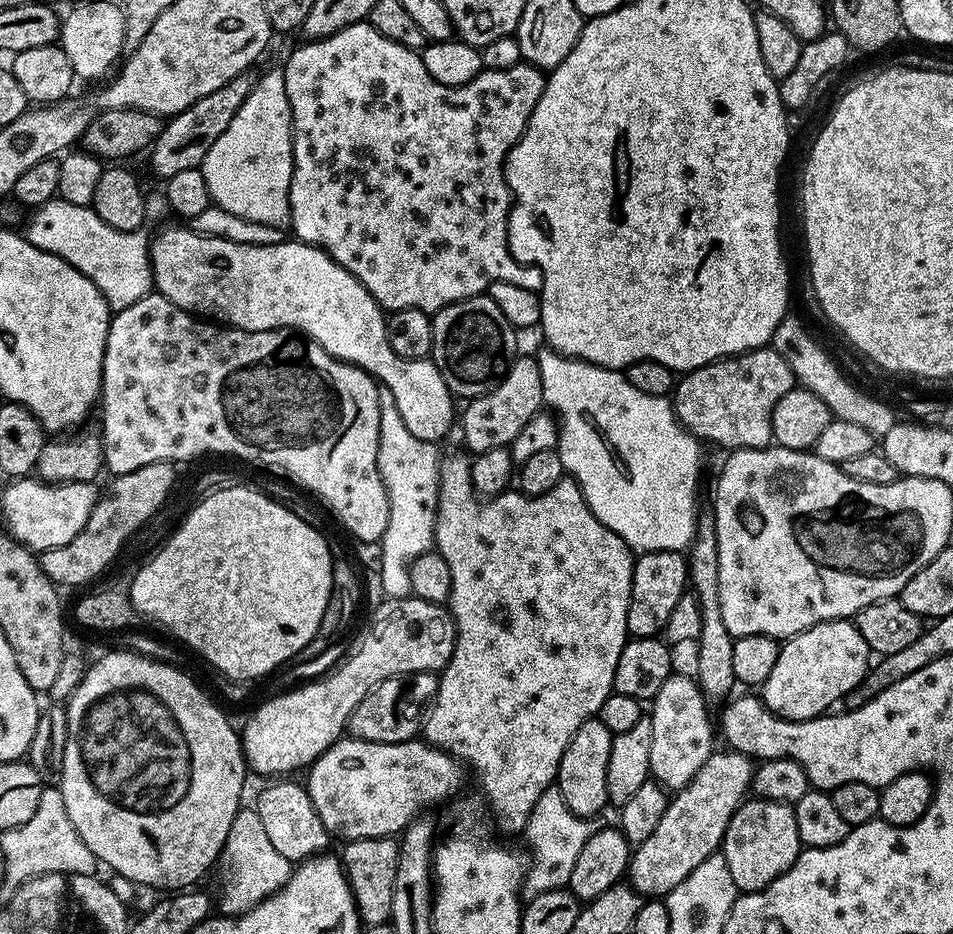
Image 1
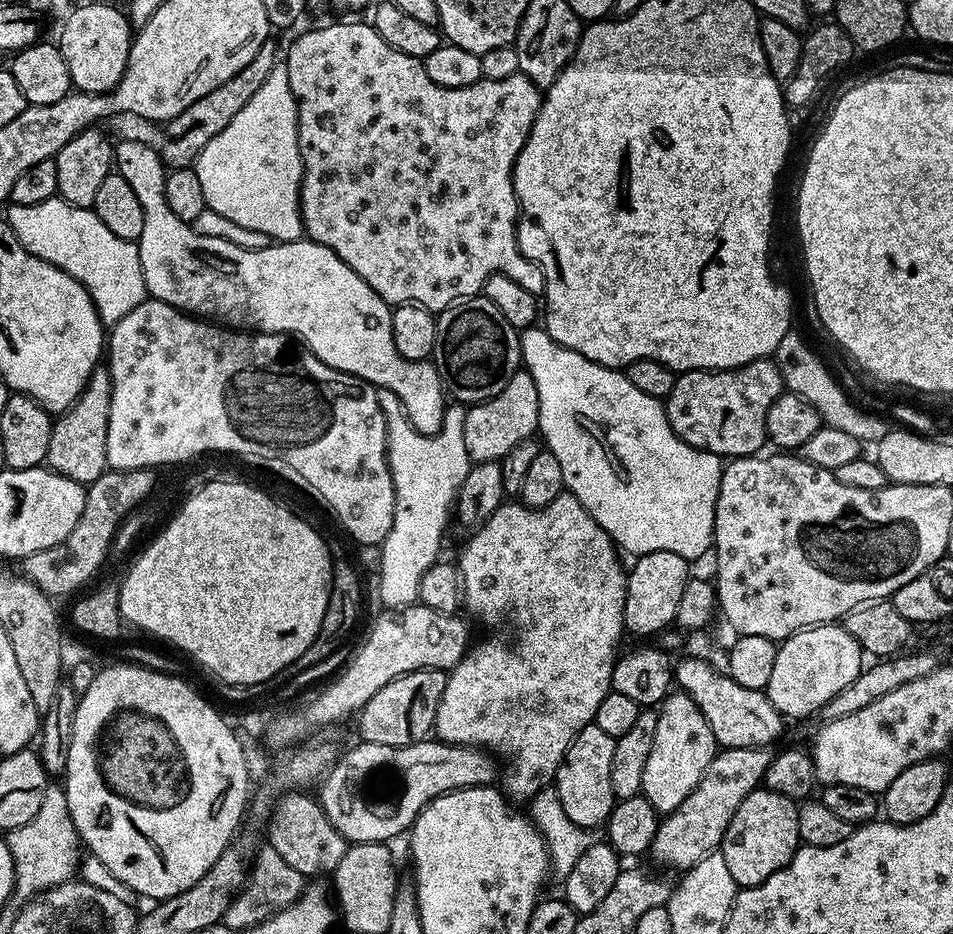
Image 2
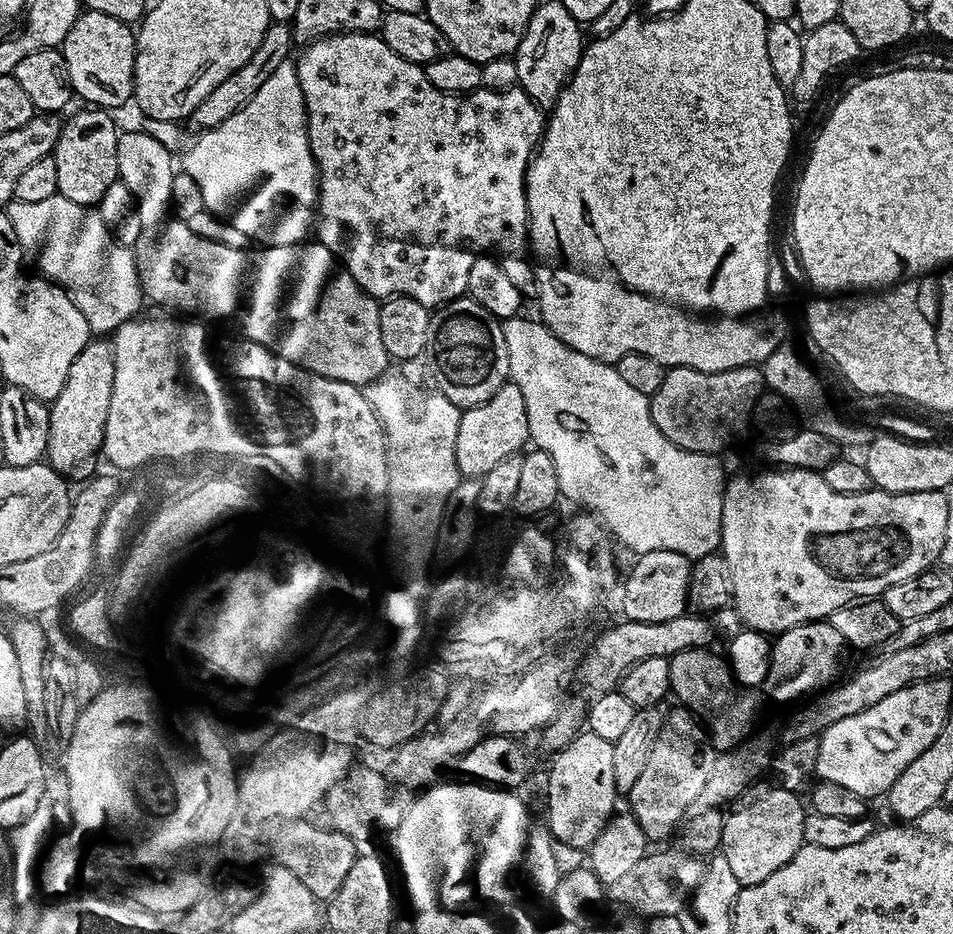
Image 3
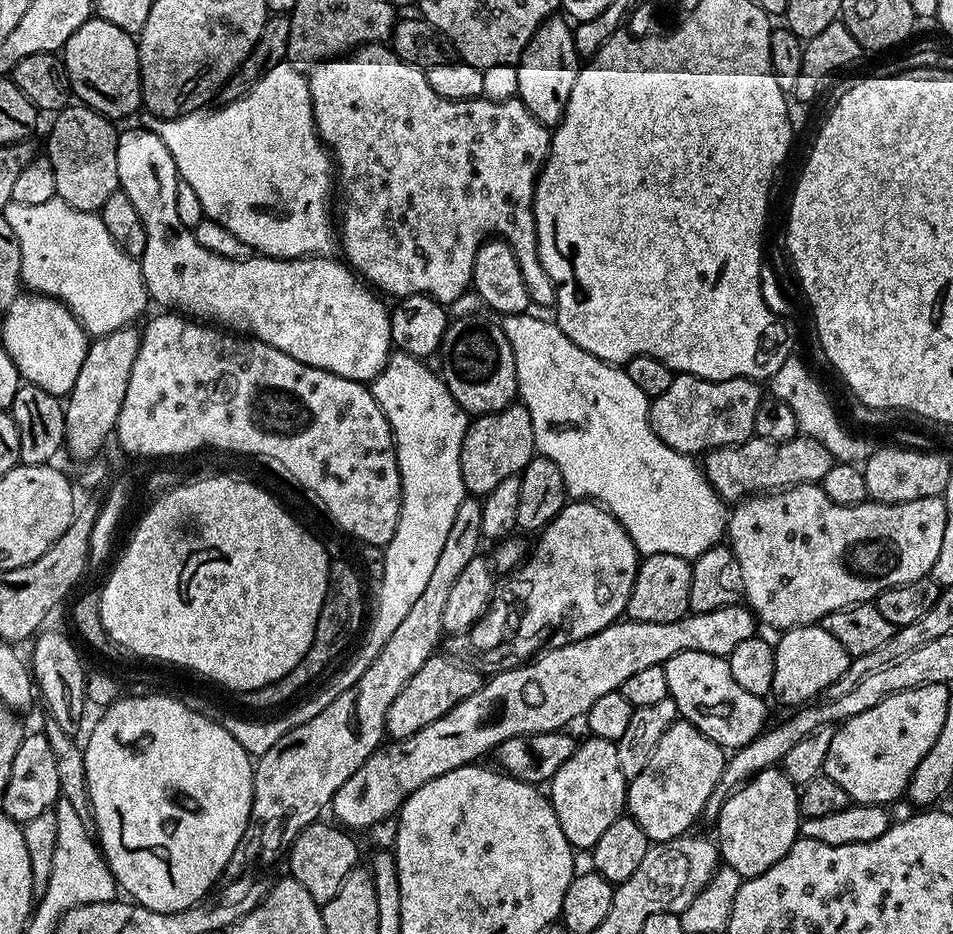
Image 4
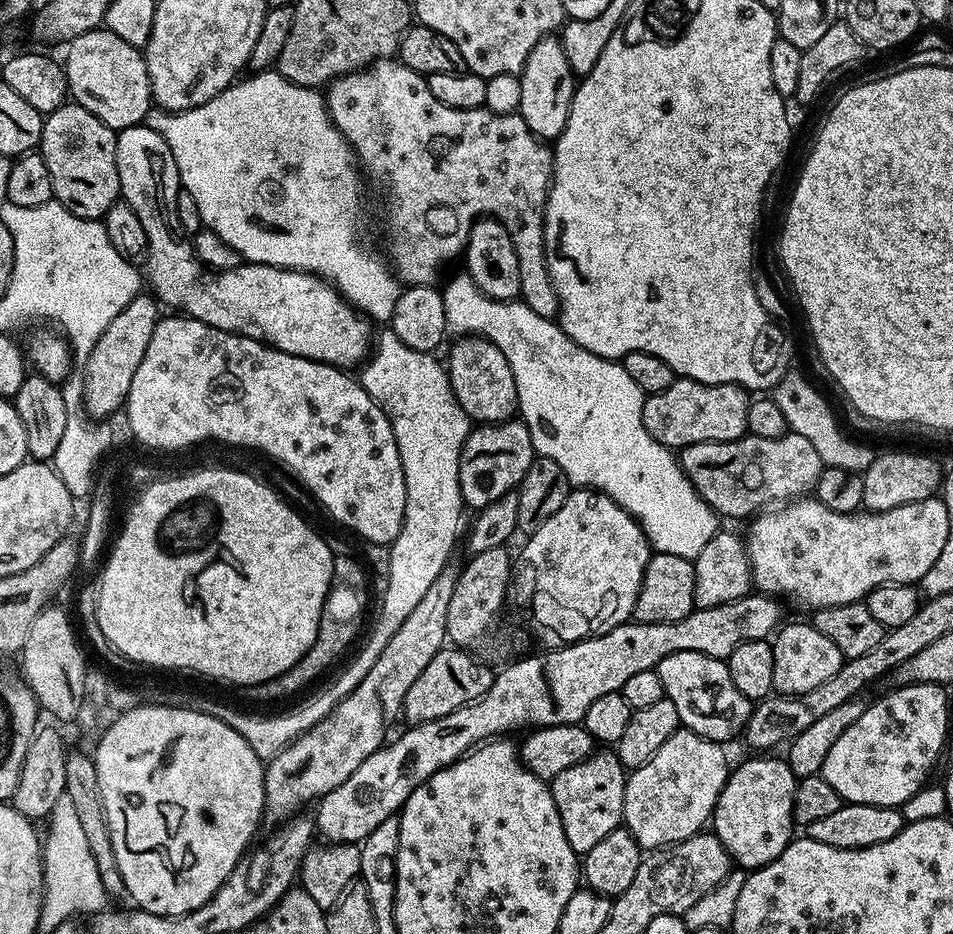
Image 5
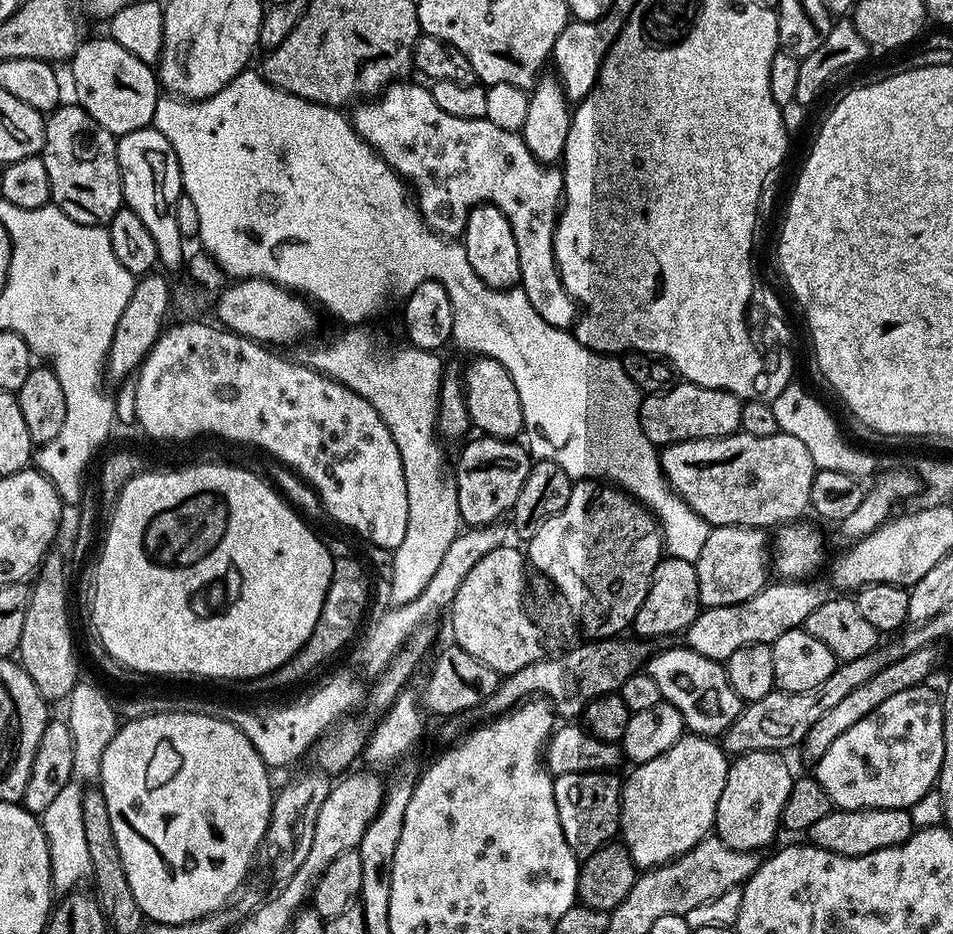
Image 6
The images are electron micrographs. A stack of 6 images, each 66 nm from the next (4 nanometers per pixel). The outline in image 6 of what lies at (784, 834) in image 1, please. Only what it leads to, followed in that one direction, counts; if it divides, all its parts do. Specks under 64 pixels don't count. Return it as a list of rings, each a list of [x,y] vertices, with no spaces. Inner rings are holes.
[[[751,752],[735,757],[728,765],[726,786],[718,798],[714,825],[715,835],[728,848],[759,853],[781,831],[782,810],[790,798],[794,772],[788,769],[785,757],[778,752]]]

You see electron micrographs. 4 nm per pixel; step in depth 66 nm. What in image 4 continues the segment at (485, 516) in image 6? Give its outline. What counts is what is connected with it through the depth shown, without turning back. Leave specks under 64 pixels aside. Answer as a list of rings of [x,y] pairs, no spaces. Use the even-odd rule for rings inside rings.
[[[513,402],[497,412],[477,415],[468,425],[460,451],[460,469],[465,493],[477,498],[487,496],[498,482],[515,476],[537,455],[534,442],[534,422],[530,422],[530,410],[523,403]]]

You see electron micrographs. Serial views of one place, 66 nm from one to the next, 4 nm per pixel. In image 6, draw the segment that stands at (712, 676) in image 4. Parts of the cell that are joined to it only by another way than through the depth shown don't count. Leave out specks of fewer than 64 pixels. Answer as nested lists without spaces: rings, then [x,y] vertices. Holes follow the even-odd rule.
[[[687,646],[668,648],[651,657],[646,665],[646,671],[654,682],[658,682],[658,690],[663,699],[670,703],[682,714],[685,729],[689,733],[719,737],[732,725],[734,718],[738,718],[742,701],[738,694],[734,694],[734,686],[730,686],[728,669],[719,660],[711,660],[698,654]]]

